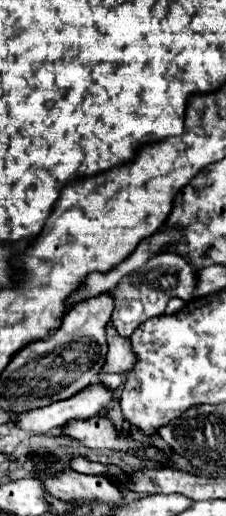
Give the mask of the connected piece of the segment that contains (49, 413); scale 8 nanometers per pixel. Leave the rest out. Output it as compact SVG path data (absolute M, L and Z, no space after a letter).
M93 384L81 390L81 394L75 394L73 398L17 414L17 424L23 430L43 434L55 426L63 426L77 418L93 418L101 414L103 408L111 408L111 404L113 404L113 390L109 390L103 384Z

